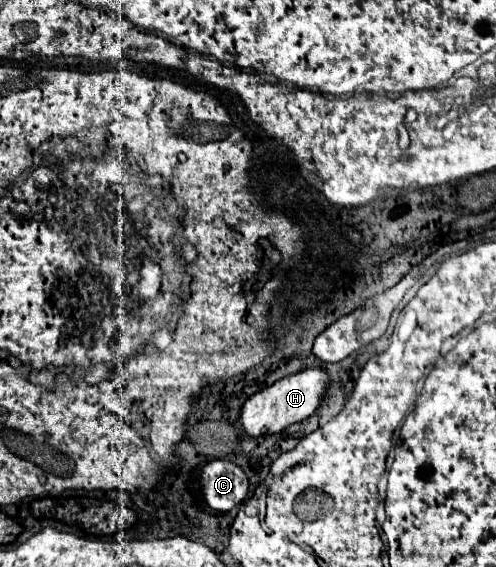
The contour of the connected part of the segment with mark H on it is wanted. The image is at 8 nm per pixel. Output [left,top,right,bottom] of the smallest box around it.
[239,367,329,437]

